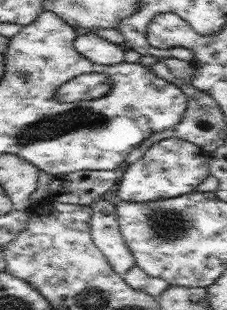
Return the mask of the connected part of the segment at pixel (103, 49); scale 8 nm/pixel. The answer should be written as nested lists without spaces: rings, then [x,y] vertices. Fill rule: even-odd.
[[[93,33],[78,35],[75,39],[77,51],[99,65],[115,65],[124,61],[124,52],[118,45],[105,41]]]

